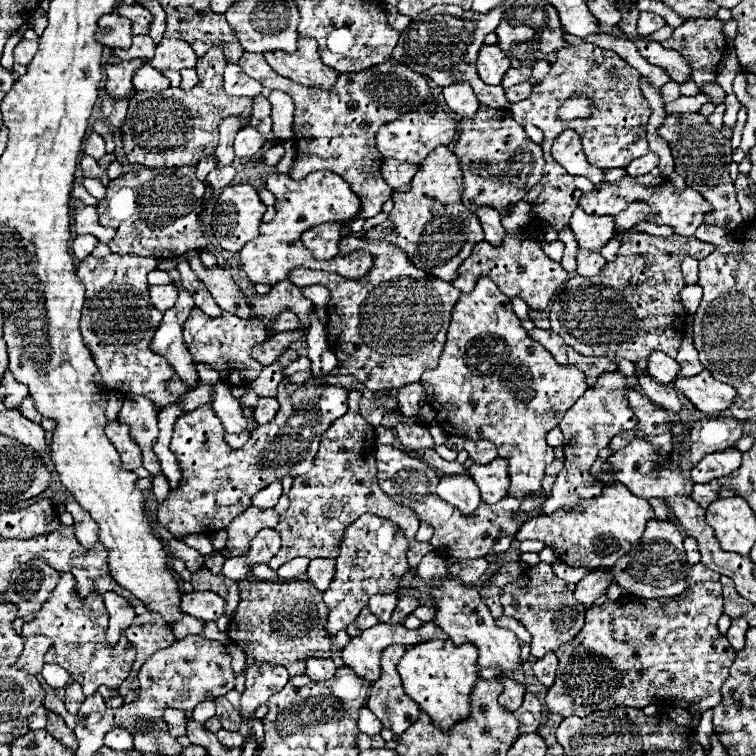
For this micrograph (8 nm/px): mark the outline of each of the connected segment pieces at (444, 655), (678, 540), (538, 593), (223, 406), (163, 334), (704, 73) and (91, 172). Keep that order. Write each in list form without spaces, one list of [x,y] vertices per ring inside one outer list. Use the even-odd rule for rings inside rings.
[[[429,640],[407,648],[405,656],[399,660],[399,674],[405,692],[421,706],[421,710],[433,720],[437,728],[449,732],[457,722],[471,714],[471,690],[479,680],[479,652],[473,644],[455,646],[451,640]]]
[[[653,518],[651,522],[647,522],[647,528],[639,540],[639,544],[635,544],[629,554],[625,554],[623,558],[617,560],[617,564],[613,566],[613,584],[625,588],[629,594],[641,596],[645,600],[651,598],[671,598],[677,594],[685,592],[685,576],[689,572],[689,564],[685,558],[685,550],[683,550],[683,534],[679,532],[677,524],[671,520],[657,520]]]
[[[545,562],[525,568],[517,580],[509,582],[501,592],[501,604],[505,616],[523,622],[531,632],[531,654],[535,658],[543,658],[547,652],[557,650],[561,644],[573,640],[585,624],[585,606],[573,598],[573,592],[567,588],[567,584],[559,580]]]
[[[225,382],[215,384],[211,404],[213,404],[215,414],[221,418],[227,432],[235,432],[235,434],[253,432],[259,426],[255,418],[245,418],[243,416],[243,408],[241,408],[239,400],[235,400],[231,396],[231,388]]]
[[[175,268],[169,270],[169,278],[175,284],[179,296],[177,296],[177,304],[163,314],[163,320],[153,336],[151,350],[157,352],[159,356],[165,356],[169,360],[169,364],[175,368],[175,372],[181,376],[181,380],[185,380],[185,384],[191,384],[195,388],[199,384],[199,378],[197,378],[197,372],[193,366],[193,358],[183,340],[183,324],[185,324],[191,308],[195,306],[195,302],[193,302],[191,294],[183,288],[181,276]]]
[[[689,18],[685,20],[679,28],[673,30],[671,38],[661,42],[663,48],[671,48],[677,50],[681,56],[685,56],[691,64],[691,78],[693,82],[703,88],[705,84],[715,82],[717,76],[717,68],[719,68],[719,60],[723,56],[725,50],[725,36],[723,36],[723,22],[719,18]]]
[[[81,156],[79,166],[81,166],[81,170],[83,170],[83,176],[89,176],[89,178],[97,178],[97,180],[101,180],[101,184],[103,184],[105,188],[109,186],[111,180],[109,180],[107,172],[97,164],[95,158],[91,158],[91,156]]]

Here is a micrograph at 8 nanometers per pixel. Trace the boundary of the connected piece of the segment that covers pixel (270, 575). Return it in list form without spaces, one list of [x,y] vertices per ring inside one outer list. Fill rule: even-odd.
[[[251,564],[251,572],[253,572],[253,576],[257,576],[261,580],[271,580],[271,582],[277,580],[277,572],[273,572],[267,564]]]

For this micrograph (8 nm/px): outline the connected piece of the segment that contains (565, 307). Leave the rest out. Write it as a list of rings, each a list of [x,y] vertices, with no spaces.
[[[625,232],[623,236],[625,238],[617,252],[615,262],[607,262],[605,268],[591,278],[571,274],[569,280],[561,286],[549,310],[551,330],[557,332],[565,340],[565,344],[575,348],[583,356],[607,356],[611,360],[621,356],[631,362],[639,362],[641,358],[647,358],[651,352],[661,350],[667,356],[675,358],[679,344],[683,340],[683,326],[685,326],[685,308],[679,302],[679,292],[685,286],[681,274],[681,260],[685,256],[695,256],[697,260],[701,260],[713,252],[713,244],[701,242],[695,236],[675,236],[675,234],[673,238],[637,232]]]

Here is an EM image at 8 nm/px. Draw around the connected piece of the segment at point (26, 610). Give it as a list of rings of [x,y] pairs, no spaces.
[[[29,560],[21,564],[13,574],[13,588],[3,592],[3,600],[17,606],[17,616],[29,616],[39,612],[61,574],[47,566],[43,560]]]

